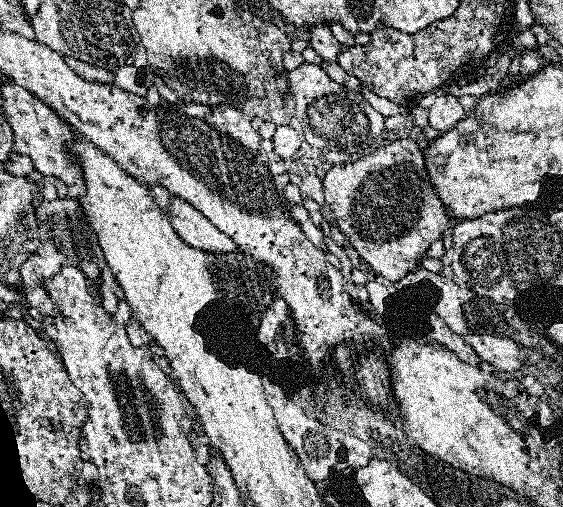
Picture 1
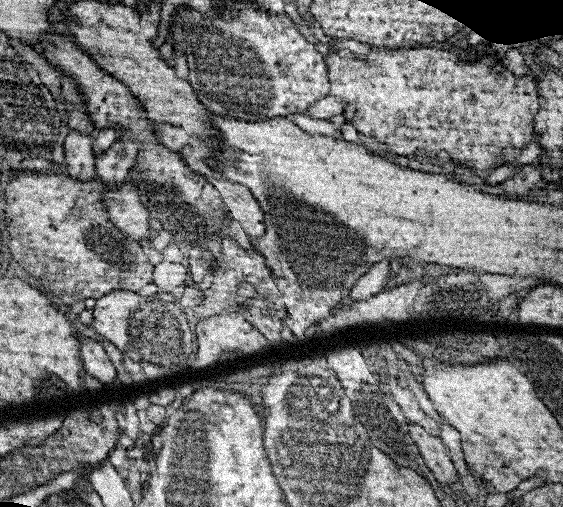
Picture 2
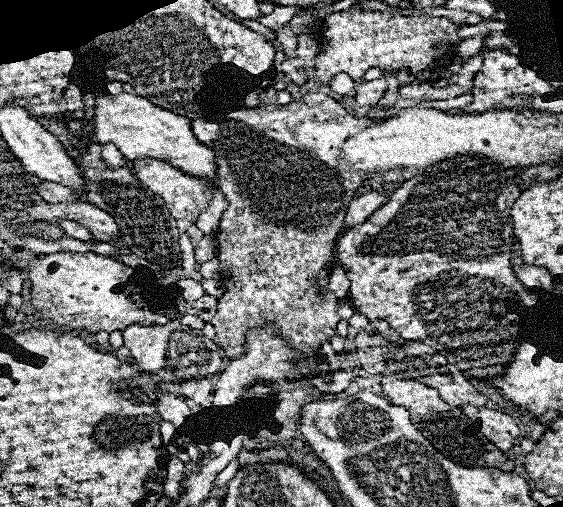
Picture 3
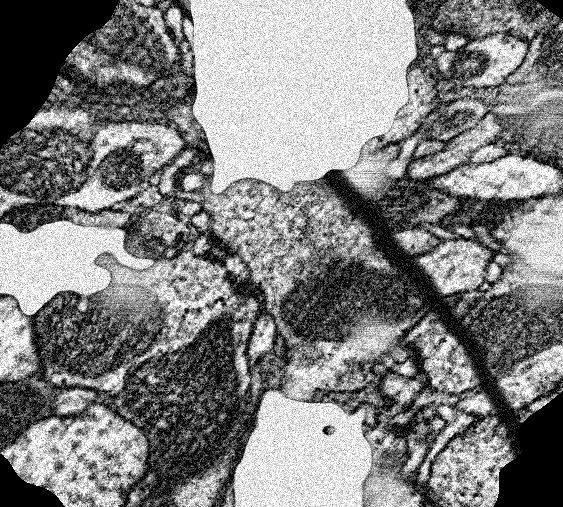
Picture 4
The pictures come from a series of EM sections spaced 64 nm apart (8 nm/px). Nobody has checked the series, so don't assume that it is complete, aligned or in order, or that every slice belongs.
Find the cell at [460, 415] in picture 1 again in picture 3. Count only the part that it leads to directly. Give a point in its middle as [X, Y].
[551, 369]

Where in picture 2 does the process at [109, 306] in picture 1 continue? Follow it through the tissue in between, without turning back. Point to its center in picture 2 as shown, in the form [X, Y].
[328, 107]

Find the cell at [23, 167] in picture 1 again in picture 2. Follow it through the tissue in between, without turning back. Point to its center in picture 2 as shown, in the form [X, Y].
[147, 21]

